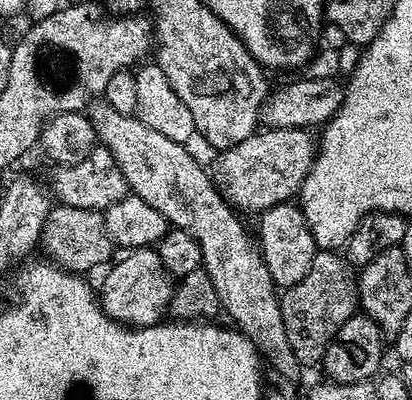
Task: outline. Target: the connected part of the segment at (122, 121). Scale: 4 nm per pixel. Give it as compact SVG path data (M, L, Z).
M103 100L92 103L87 114L97 132L98 141L111 150L112 157L115 158L120 172L128 182L130 191L163 214L172 227L185 230L199 242L202 267L207 270L208 277L211 278L211 284L219 296L224 315L227 314L232 319L230 321L237 330L248 337L258 353L264 359L267 358L281 377L291 382L295 381L303 370L290 342L287 341L276 285L268 274L254 241L250 235L249 238L246 235L244 226L235 217L236 211L218 191L210 173L195 160L186 145L173 142L171 138L151 130L136 115L121 114Z

